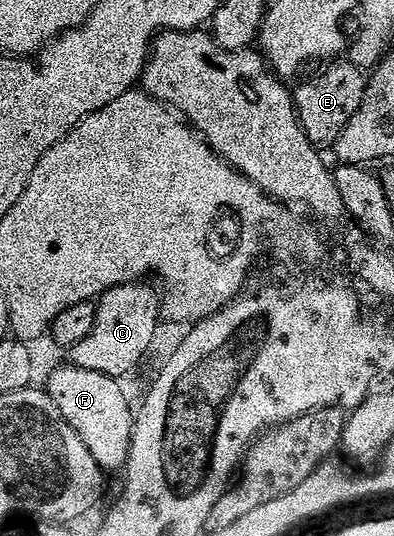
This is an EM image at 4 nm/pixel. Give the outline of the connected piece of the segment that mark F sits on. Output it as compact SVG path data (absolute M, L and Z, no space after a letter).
M63 364L63 369L54 369L44 384L44 392L56 403L60 415L84 439L84 447L92 451L92 459L103 471L121 470L130 457L130 440L134 434L135 410L130 410L130 401L122 390L121 380L104 375L100 371L78 369Z

